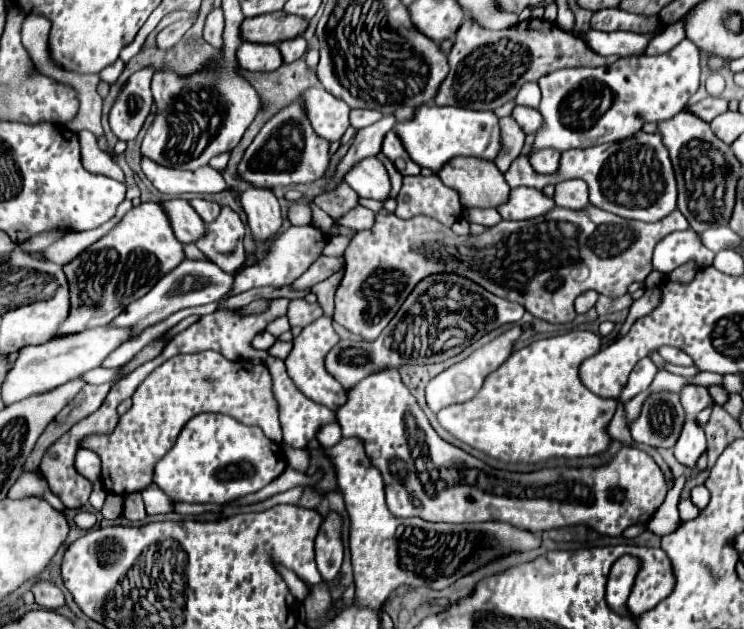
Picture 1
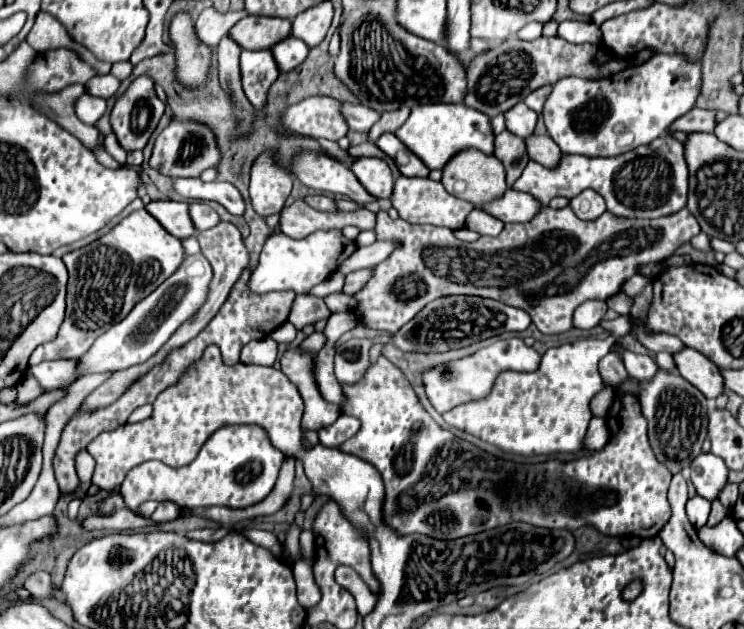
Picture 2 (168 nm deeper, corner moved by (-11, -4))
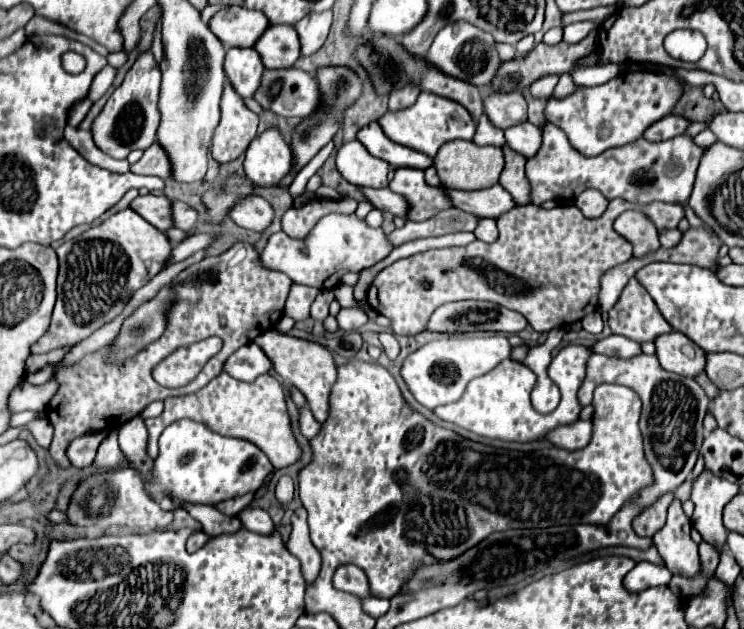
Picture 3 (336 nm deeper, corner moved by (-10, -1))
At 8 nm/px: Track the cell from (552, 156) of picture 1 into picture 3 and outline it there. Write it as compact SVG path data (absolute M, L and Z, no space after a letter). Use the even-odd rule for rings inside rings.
M521 122L521 124L505 130L505 140L511 150L523 154L525 158L531 158L539 150L541 130L537 126L533 126L531 122Z

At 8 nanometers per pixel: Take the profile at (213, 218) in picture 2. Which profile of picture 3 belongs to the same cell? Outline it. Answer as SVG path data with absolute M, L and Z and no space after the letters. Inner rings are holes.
M171 202L171 218L175 228L189 232L197 224L197 212L189 208L185 202Z

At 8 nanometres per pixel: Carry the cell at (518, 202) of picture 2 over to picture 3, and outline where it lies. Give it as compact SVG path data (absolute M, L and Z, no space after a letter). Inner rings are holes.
M499 184L485 190L471 190L471 192L445 188L445 192L455 208L481 218L499 218L499 214L515 208L511 194L507 194L505 188L501 188Z

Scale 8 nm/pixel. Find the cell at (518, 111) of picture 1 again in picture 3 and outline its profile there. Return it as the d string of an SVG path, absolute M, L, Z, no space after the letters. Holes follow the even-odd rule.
M491 92L483 106L491 124L501 130L527 120L527 102L521 92Z

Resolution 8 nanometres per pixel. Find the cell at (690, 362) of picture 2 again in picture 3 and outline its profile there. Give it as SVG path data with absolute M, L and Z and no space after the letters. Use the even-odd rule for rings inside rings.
M667 332L655 338L655 354L659 364L675 374L697 376L705 368L705 352L681 332Z

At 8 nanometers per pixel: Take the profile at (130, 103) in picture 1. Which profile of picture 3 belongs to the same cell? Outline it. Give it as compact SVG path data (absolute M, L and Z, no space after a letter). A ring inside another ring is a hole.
M141 52L135 60L135 64L125 74L125 80L119 88L111 94L107 104L103 106L101 114L91 124L93 142L97 148L101 148L111 158L127 158L131 150L147 150L155 142L155 132L159 126L159 84L161 84L161 72L151 52Z

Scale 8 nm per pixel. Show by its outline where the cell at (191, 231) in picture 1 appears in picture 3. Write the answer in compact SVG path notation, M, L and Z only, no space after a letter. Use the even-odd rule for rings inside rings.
M145 194L137 196L131 204L131 210L135 210L141 218L145 218L149 224L165 232L171 228L171 200L167 196L155 196L155 194Z

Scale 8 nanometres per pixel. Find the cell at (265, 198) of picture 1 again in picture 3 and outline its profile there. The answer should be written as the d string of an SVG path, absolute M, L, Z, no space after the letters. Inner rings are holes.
M277 128L259 134L247 148L245 174L259 186L273 188L291 170L291 148Z

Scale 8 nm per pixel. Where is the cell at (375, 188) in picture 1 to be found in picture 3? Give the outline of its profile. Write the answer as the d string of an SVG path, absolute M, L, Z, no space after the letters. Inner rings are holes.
M359 140L343 142L337 150L337 170L353 186L385 188L389 184L389 164L375 158L359 144Z

